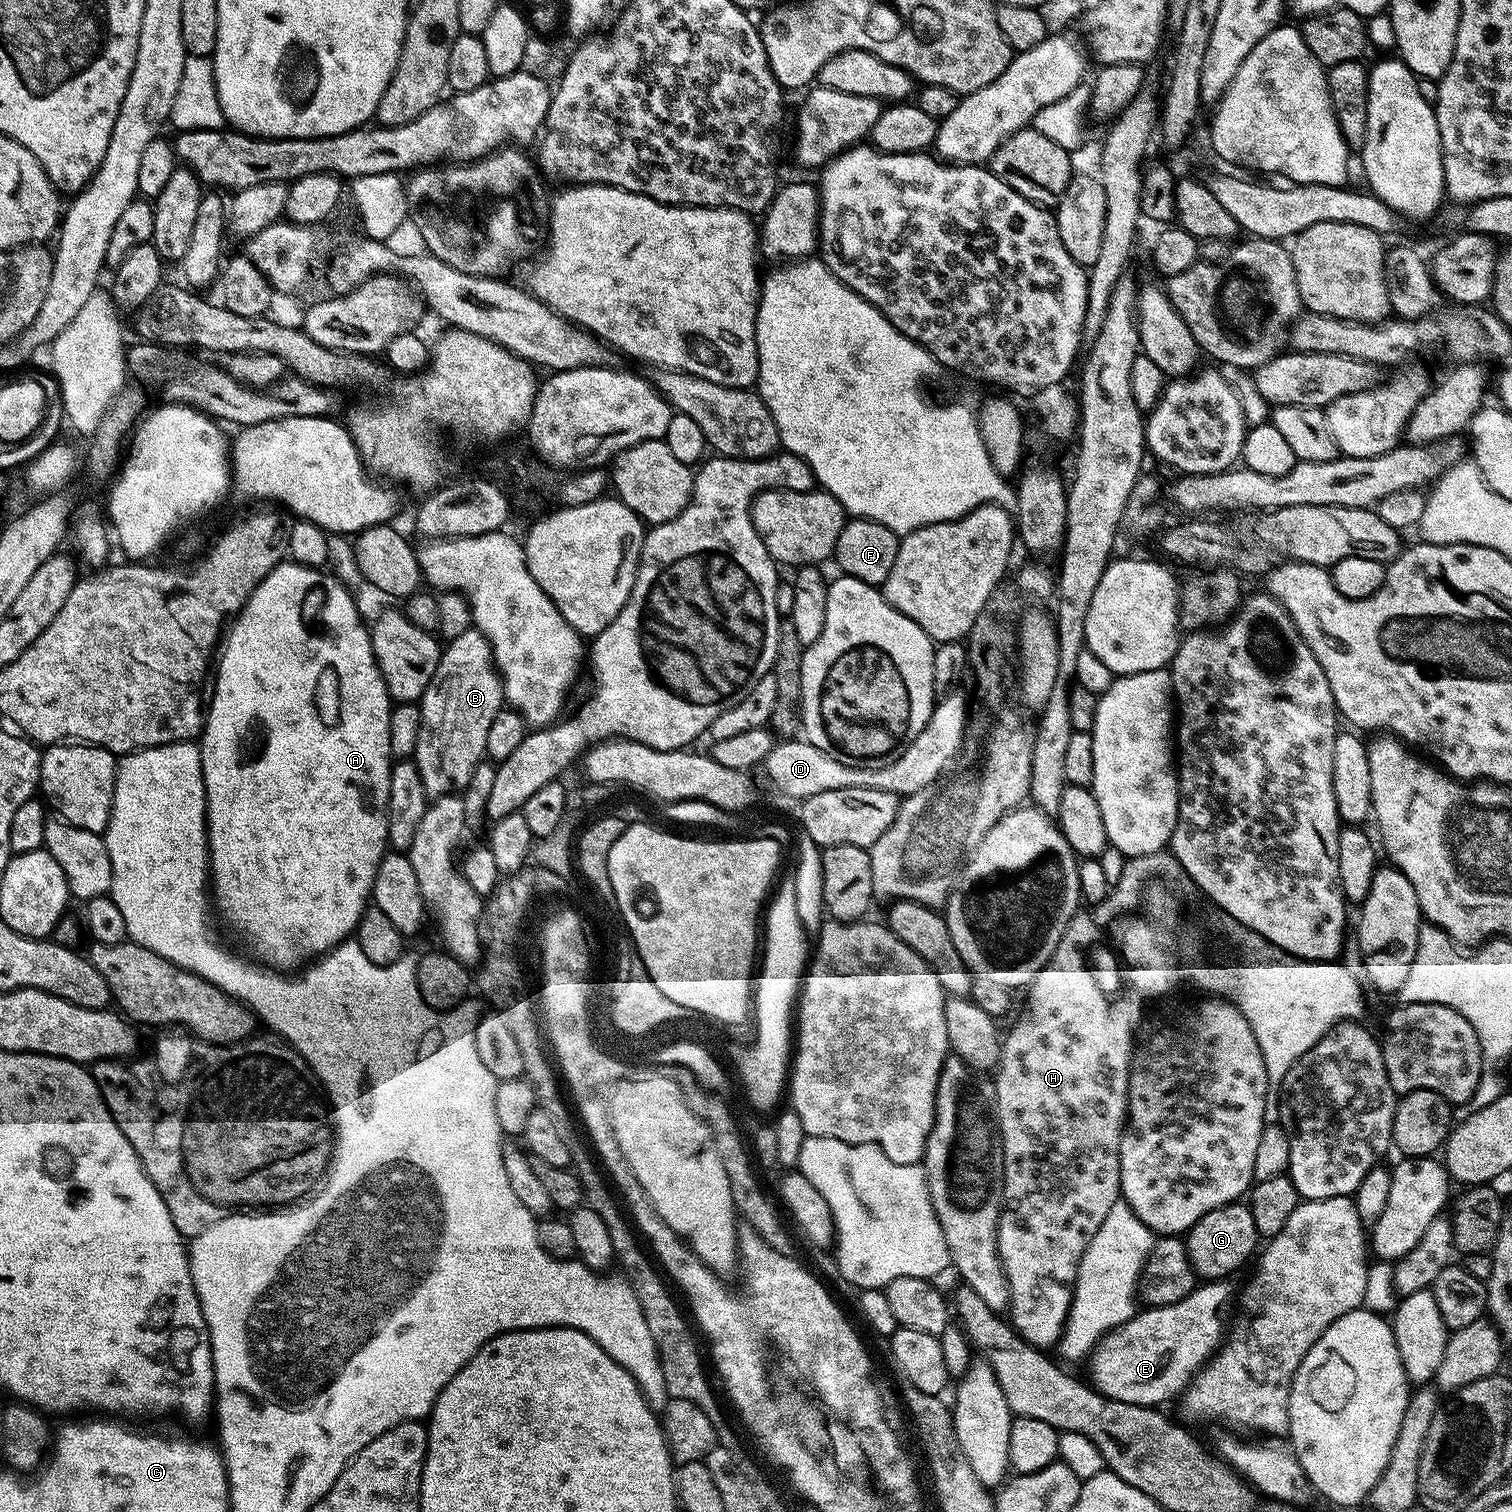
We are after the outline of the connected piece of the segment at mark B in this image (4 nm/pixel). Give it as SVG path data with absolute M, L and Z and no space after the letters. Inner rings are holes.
M474 626L443 645L438 670L434 670L434 678L430 678L430 686L426 686L418 703L422 726L418 730L418 746L414 759L418 772L422 774L422 786L426 786L426 794L435 798L462 790L470 782L474 766L478 766L485 759L486 737L490 726L506 704L504 682L496 667L496 659L492 656L490 642Z

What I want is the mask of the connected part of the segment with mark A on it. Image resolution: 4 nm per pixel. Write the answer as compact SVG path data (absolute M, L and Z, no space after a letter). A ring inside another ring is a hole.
M295 562L282 563L266 574L227 629L214 669L208 721L204 723L198 743L208 803L208 863L214 908L219 915L220 912L224 915L226 923L232 924L234 931L244 932L245 942L252 947L251 955L273 969L292 970L329 952L355 933L365 908L369 907L374 874L378 874L378 866L388 848L388 799L394 763L390 750L390 714L393 707L394 701L386 690L382 670L374 658L369 625L361 620L358 606L344 583L327 570L307 568ZM304 608L316 608L316 616L324 627L321 632L308 628L304 621Z

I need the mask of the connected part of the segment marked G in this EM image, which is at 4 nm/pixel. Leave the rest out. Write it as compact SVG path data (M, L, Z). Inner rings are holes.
M1237 1202L1227 1204L1218 1210L1210 1210L1194 1227L1186 1233L1184 1245L1188 1251L1188 1261L1201 1281L1211 1282L1231 1277L1231 1272L1236 1272L1248 1259L1253 1259L1257 1251L1256 1227L1254 1216L1250 1214L1247 1203ZM1252 1251L1253 1256L1252 1256ZM1252 1256L1252 1257L1251 1257Z

